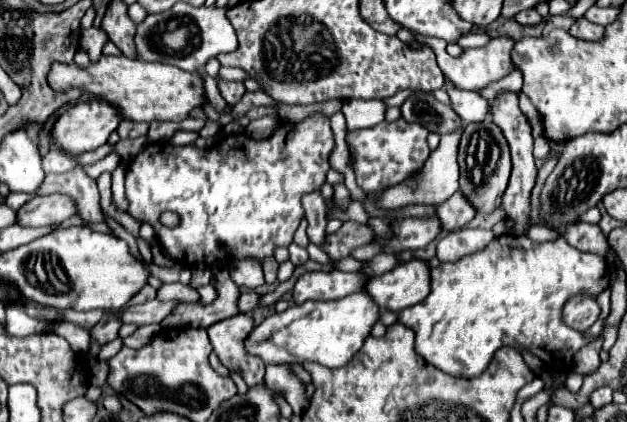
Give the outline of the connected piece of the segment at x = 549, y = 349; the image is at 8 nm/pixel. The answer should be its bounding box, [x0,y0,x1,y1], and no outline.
[397,235,609,379]

